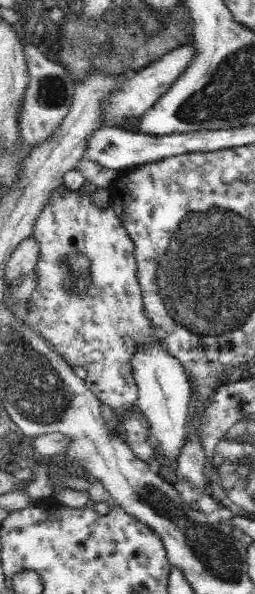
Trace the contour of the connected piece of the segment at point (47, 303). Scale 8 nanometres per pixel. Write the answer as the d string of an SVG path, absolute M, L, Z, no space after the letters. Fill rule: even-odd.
M64 184L54 191L46 204L37 225L34 226L34 233L42 243L42 250L40 262L36 266L38 284L31 297L34 311L29 315L30 322L42 331L42 336L50 339L72 366L78 365L87 369L86 386L100 402L115 411L130 411L130 417L124 421L128 432L127 444L138 458L153 464L152 449L147 441L148 422L136 407L137 386L130 372L129 358L138 343L156 338L154 332L157 330L151 326L143 307L135 273L131 236L112 207L108 210L98 210L92 206L88 194L79 198L77 190L67 189Z

